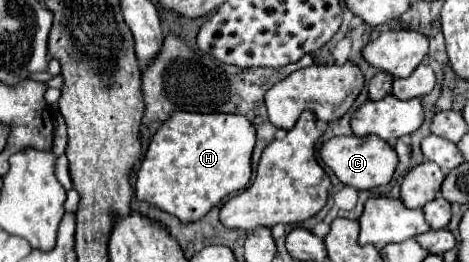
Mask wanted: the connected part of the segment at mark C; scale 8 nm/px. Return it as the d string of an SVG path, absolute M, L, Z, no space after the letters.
M337 136L321 144L319 148L321 160L335 172L335 176L357 190L371 190L375 186L385 186L391 182L393 172L397 168L397 154L395 150L377 136Z

